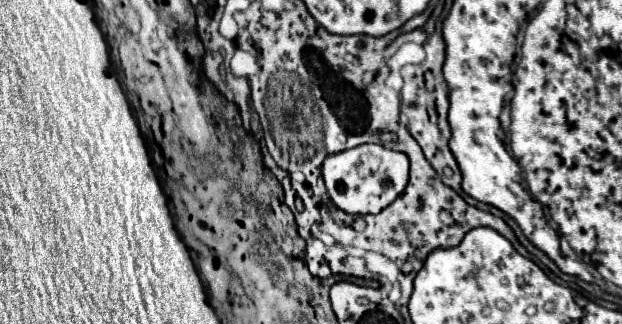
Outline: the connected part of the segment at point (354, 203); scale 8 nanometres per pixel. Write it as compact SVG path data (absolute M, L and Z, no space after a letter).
M364 143L330 155L322 163L322 177L334 205L346 213L380 213L388 207L408 183L408 157L400 151L390 151L376 143Z

